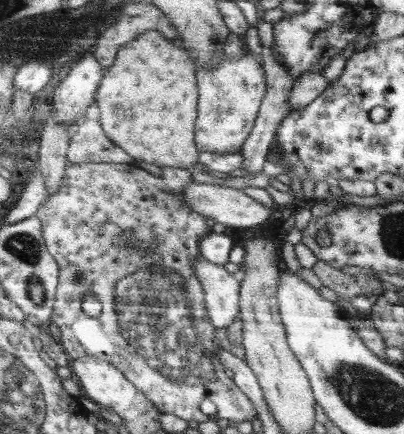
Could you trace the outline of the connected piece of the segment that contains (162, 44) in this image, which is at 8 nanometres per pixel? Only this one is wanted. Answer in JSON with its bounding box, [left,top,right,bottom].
[95,29,198,169]

